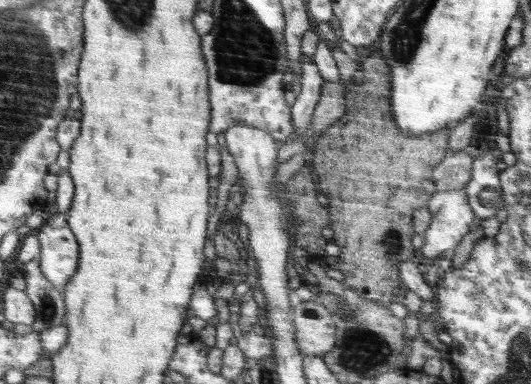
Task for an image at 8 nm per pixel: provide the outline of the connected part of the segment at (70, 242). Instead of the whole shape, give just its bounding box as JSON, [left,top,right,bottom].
[37,213,81,294]

